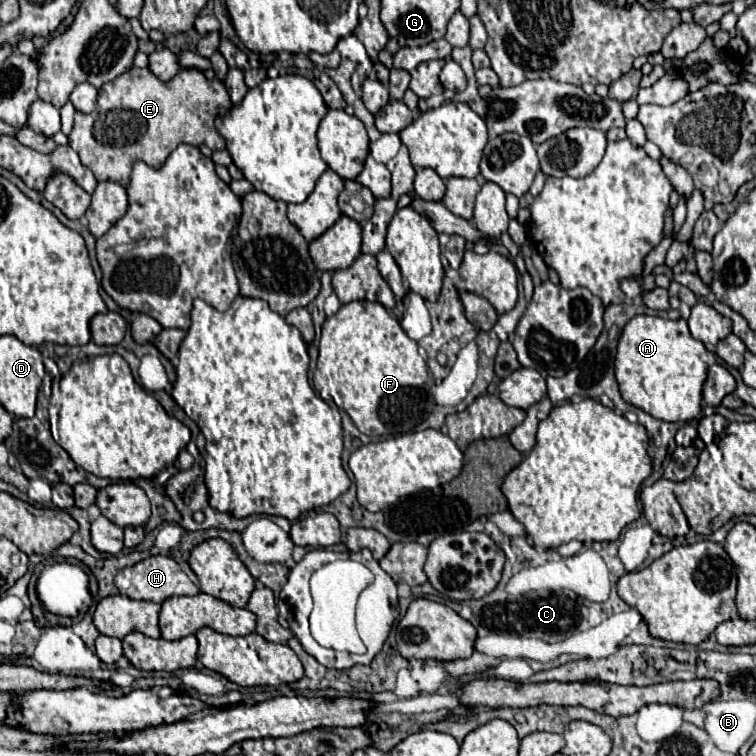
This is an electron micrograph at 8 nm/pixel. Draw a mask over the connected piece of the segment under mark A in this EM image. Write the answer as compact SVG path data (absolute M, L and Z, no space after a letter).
M631 318L619 338L615 358L615 376L623 400L663 422L689 422L699 418L703 402L701 392L709 372L709 366L701 358L703 354L705 346L691 336L685 318Z

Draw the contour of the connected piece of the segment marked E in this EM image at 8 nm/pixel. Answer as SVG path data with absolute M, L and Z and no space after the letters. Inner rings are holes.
M131 68L129 72L121 74L117 80L103 84L99 90L97 108L91 114L75 114L75 126L69 134L69 146L79 154L81 162L95 174L97 182L117 182L121 186L129 184L131 168L135 162L145 162L153 168L159 168L167 156L179 144L191 146L209 146L215 150L225 150L225 138L215 128L215 118L223 116L231 108L229 94L223 82L207 80L201 70L197 68L183 68L173 80L161 82L157 76L151 74L149 68Z

